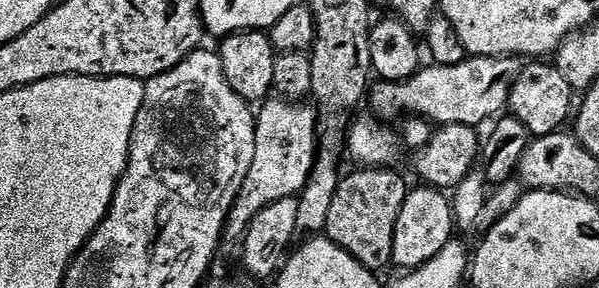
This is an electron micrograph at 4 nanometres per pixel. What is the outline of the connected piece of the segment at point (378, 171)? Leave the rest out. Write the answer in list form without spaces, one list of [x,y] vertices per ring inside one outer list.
[[[359,168],[356,171],[340,181],[333,195],[325,236],[349,252],[349,256],[366,270],[380,272],[392,265],[393,232],[397,228],[397,216],[401,216],[401,204],[405,204],[409,183],[391,168]]]

